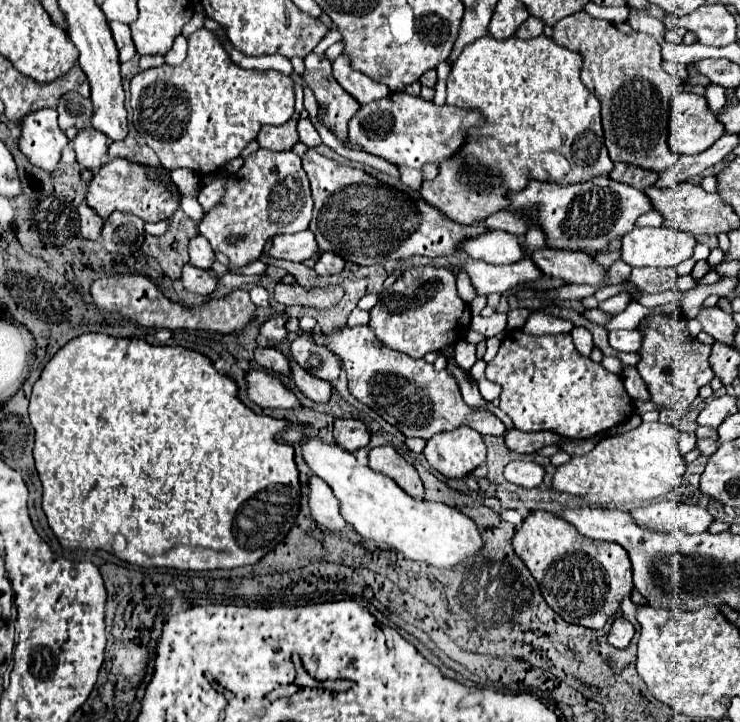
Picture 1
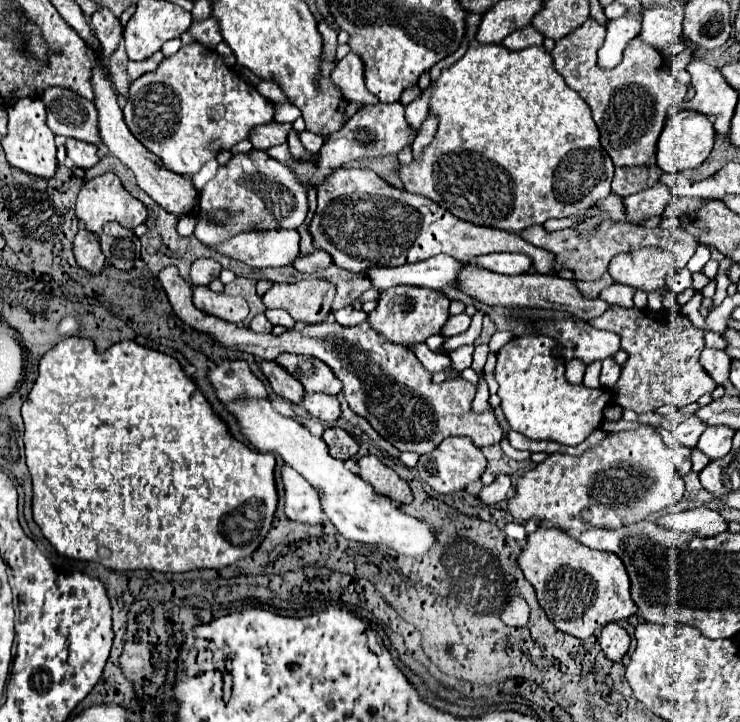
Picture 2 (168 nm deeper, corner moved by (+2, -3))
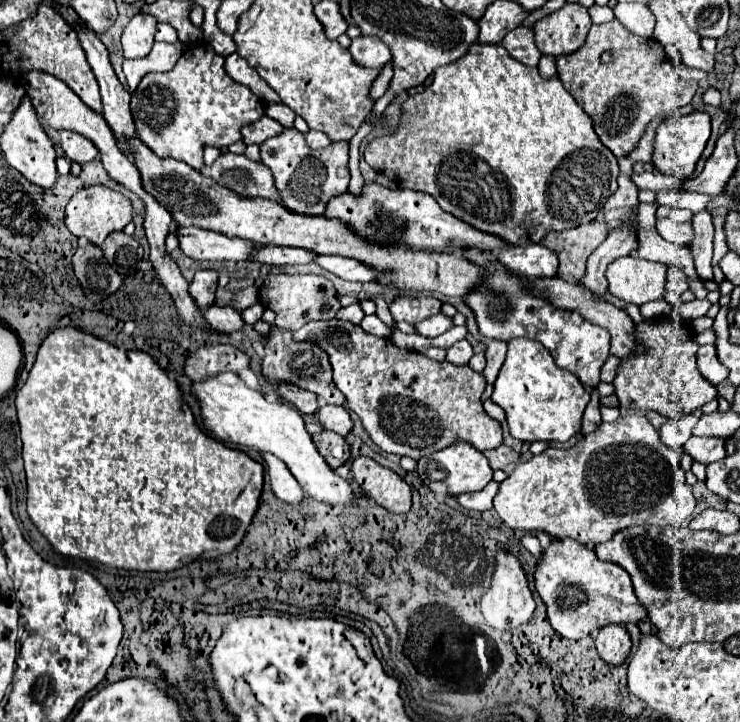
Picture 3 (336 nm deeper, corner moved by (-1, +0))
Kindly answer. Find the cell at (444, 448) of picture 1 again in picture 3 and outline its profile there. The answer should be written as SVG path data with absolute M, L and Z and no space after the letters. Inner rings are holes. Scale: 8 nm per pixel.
M456 443L450 445L438 453L432 453L430 457L422 457L416 465L416 473L420 475L422 483L436 495L460 495L466 491L480 491L492 481L492 467L488 465L488 459L484 453L474 449L472 445Z

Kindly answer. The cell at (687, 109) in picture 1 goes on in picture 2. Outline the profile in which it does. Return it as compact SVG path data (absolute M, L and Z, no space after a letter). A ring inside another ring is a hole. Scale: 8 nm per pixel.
M679 110L673 118L667 118L665 130L657 142L657 164L671 174L697 168L711 152L715 142L715 130L707 116L695 110Z

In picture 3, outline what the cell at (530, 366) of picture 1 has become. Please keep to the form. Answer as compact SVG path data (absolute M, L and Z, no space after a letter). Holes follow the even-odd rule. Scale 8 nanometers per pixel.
M530 339L508 343L506 361L494 381L490 401L506 413L510 435L520 441L568 441L580 431L584 409L590 401L584 385L566 369L554 365L550 353Z

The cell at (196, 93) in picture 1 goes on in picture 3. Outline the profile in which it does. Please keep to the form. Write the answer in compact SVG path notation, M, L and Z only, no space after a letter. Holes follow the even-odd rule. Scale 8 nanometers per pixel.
M198 43L190 47L174 65L172 71L166 73L148 73L138 89L132 93L132 117L136 123L136 129L140 133L140 139L146 147L150 147L158 157L166 159L178 159L188 163L194 169L204 167L202 151L204 147L228 147L236 141L240 141L240 129L242 125L254 123L264 115L264 103L260 97L256 97L248 87L232 81L228 73L224 71L224 57L218 55L212 45Z

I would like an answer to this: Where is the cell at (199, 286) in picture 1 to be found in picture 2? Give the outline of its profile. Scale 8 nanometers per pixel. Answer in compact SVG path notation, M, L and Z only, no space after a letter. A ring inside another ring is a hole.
M191 286L191 292L193 292L193 302L197 308L221 320L241 324L249 314L249 306L245 298L241 296L217 294L209 286Z

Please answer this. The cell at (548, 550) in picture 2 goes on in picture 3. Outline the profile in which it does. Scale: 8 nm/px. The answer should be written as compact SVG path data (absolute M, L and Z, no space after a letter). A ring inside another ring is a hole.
M552 539L536 569L536 591L546 603L548 621L566 639L582 639L604 625L640 623L648 617L638 603L630 575L616 563L604 563L592 549L574 539Z

